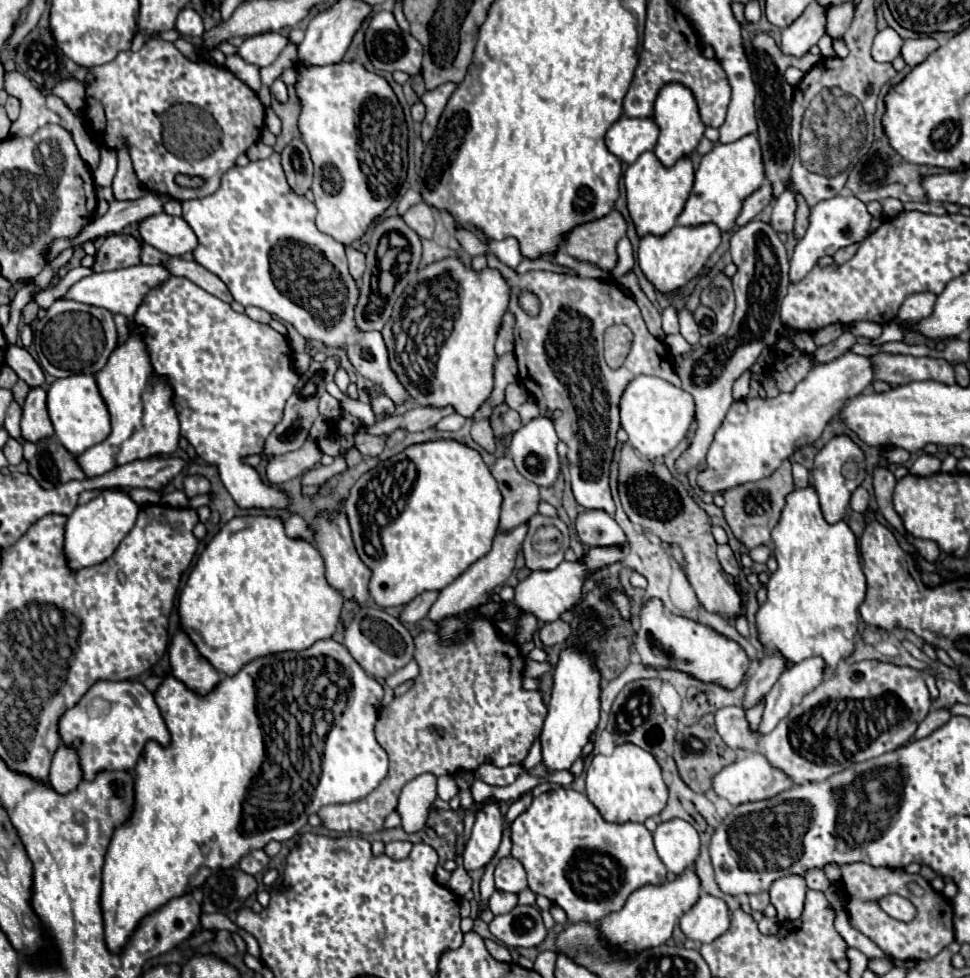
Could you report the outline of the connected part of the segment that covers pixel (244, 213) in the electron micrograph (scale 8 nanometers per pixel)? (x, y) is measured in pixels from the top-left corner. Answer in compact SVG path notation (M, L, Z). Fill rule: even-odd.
M270 155L264 161L248 163L246 167L232 167L222 175L220 189L204 199L184 201L184 219L194 229L198 237L198 247L194 251L194 261L218 275L230 289L232 297L240 305L254 305L260 307L282 321L294 325L294 329L310 339L322 341L330 347L344 349L348 353L350 363L354 369L376 383L396 405L412 401L404 385L396 379L388 363L388 351L380 331L356 331L354 321L354 307L358 303L358 287L346 267L346 253L344 245L318 231L314 217L316 205L302 195L296 195L286 181L286 175L280 165L280 155Z

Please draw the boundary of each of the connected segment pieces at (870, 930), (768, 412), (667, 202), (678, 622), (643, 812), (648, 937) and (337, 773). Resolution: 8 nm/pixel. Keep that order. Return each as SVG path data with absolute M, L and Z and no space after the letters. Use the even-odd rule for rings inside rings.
M848 863L842 869L842 891L846 897L846 911L852 927L856 927L860 933L868 935L882 951L888 951L894 959L932 959L938 955L948 943L954 941L954 927L952 927L952 903L942 893L936 893L932 885L920 875L906 873L904 869L890 869L890 867L872 867L868 863ZM908 881L916 881L924 887L924 895L916 897L908 889ZM890 893L896 893L904 899L908 899L916 907L916 917L910 923L892 919L888 913L884 913L878 905L880 897L886 897Z
M844 353L830 363L814 365L812 371L790 393L776 397L754 397L734 401L714 435L714 441L706 455L706 471L698 473L698 487L706 493L726 493L740 483L760 481L770 477L794 449L812 445L834 419L848 399L860 395L874 379L868 357Z
M644 151L628 169L624 171L624 185L628 197L628 211L638 229L638 235L646 233L664 235L676 225L676 217L684 209L684 203L694 185L694 169L690 157L678 159L672 167L664 167L652 151Z
M650 599L646 607L638 611L638 619L640 627L634 637L634 647L638 649L644 665L652 665L658 669L662 667L680 669L700 681L714 681L726 689L738 687L738 683L744 679L750 667L750 661L738 643L726 639L724 635L712 631L710 627L670 613L668 609L662 607L658 599Z
M632 743L616 745L612 755L592 757L586 771L586 793L590 803L608 823L644 823L648 817L658 815L668 799L668 789L662 779L660 765L648 751Z
M686 867L680 875L662 885L640 887L628 897L628 903L624 903L620 911L608 915L608 919L602 919L602 937L610 947L624 949L628 955L634 955L646 947L658 947L672 937L674 925L698 901L700 891L702 887L694 867Z
M322 639L314 643L306 651L282 651L276 655L266 655L258 657L250 663L246 663L236 675L224 677L210 693L200 695L192 689L188 689L180 679L176 679L170 671L166 671L162 683L154 691L156 705L162 713L162 719L170 731L170 745L162 747L156 741L148 741L138 765L136 765L136 809L134 815L114 831L108 853L106 853L106 863L104 863L104 875L102 875L102 913L104 913L104 935L106 935L106 945L110 951L120 951L126 945L126 939L132 935L134 927L140 923L142 917L152 913L156 907L162 907L166 901L172 897L184 895L186 891L192 891L200 887L206 877L214 873L212 867L234 867L246 853L254 849L262 849L268 841L286 841L292 839L294 835L300 833L300 829L308 823L308 817L318 813L320 807L324 805L344 805L344 803L354 803L364 799L368 793L372 793L384 775L388 773L388 755L386 751L378 745L374 737L374 723L378 719L378 713L382 709L382 697L384 697L384 687L370 677L348 653L348 649L334 639ZM322 671L330 675L330 683L326 685L316 685L318 677L322 677ZM320 721L328 721L328 733L326 739L316 739L316 725Z

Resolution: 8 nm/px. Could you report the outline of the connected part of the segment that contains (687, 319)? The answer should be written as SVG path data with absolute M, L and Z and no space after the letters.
M680 311L680 333L690 345L696 345L700 341L698 325L696 325L692 313L688 313L688 311Z

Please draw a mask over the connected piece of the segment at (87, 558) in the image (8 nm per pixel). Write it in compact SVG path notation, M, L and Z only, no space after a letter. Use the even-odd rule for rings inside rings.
M102 489L98 497L88 501L86 505L78 505L66 523L66 541L64 541L64 553L68 559L68 565L72 569L92 567L102 561L106 561L120 541L128 535L128 531L134 527L136 515L140 507L132 501L132 497L120 489Z

